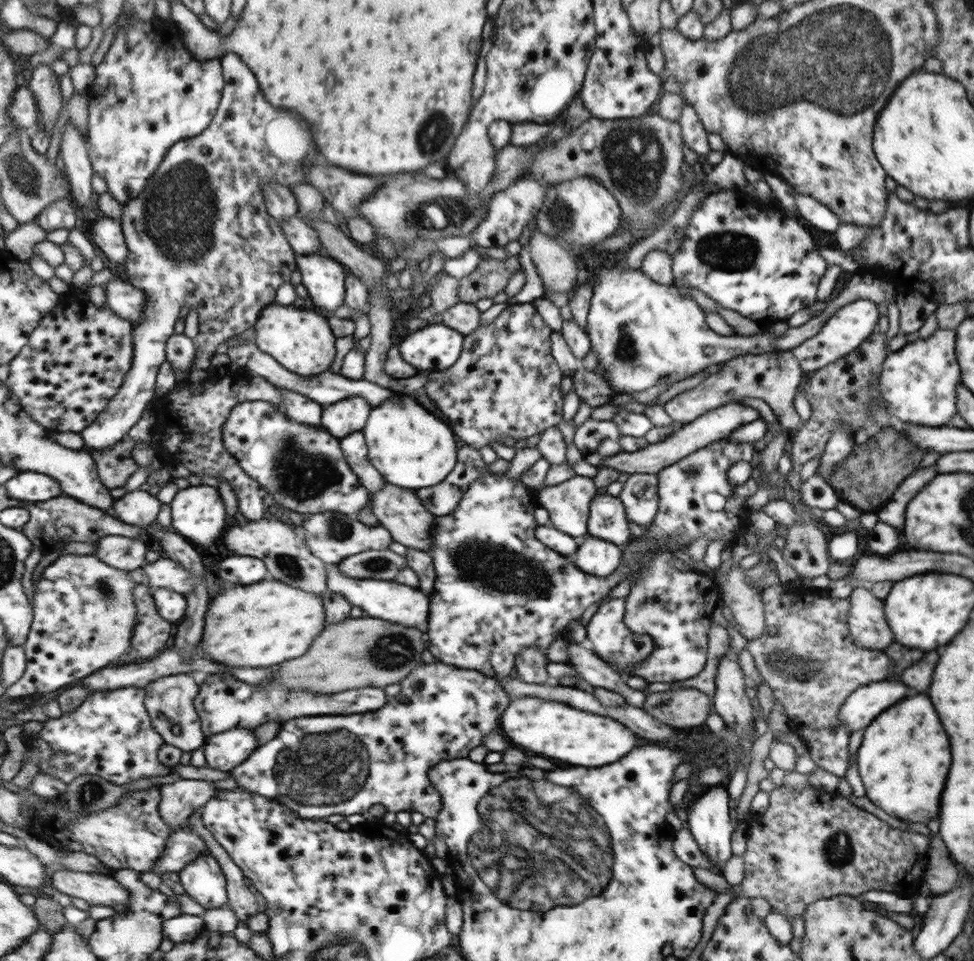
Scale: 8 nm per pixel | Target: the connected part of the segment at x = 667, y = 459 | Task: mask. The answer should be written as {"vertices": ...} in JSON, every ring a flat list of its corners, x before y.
{"vertices":[[731,402,718,408,709,410,702,416,695,418,694,421,689,421,686,424,681,424,679,429,676,429,668,438,657,443,648,443,644,448,634,452,620,451,618,454,613,454,605,458,604,466,598,466,598,470,602,467,613,468,618,472,626,474,644,473,656,474,660,470,674,464,677,460,692,454,699,448,704,448,708,444,716,442,720,439,726,439,731,432,744,426,744,424,762,418,758,410,742,403]]}

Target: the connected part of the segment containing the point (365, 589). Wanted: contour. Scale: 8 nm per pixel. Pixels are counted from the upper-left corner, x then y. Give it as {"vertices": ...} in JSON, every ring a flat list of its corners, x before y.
{"vertices":[[339,564,329,565,328,586,332,586,332,592,336,590,336,592,342,592,344,596,347,596,350,604,359,606,365,616,403,624,408,628,428,629,431,599,419,589,410,588,410,586,395,581,352,579,343,573]]}

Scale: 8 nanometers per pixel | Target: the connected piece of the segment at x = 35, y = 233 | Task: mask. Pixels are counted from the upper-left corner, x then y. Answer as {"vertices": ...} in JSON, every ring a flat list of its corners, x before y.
{"vertices":[[32,220,9,233,6,249,28,262,35,255,35,246,45,240,48,240,48,231,42,228,39,220]]}

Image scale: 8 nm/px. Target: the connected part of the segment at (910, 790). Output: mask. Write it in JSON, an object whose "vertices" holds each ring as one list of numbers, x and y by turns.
{"vertices":[[924,694,898,702,896,706,890,706,884,714,879,714,879,716,880,718,875,718,864,729,863,739,856,756,858,772,866,790,866,797,894,818,899,818,904,822,919,822,927,825,930,820,938,816,940,796,942,796,950,762,952,762,948,736,940,724,940,718,930,698]]}

